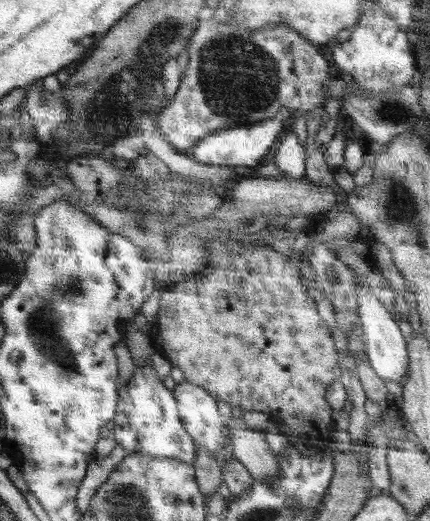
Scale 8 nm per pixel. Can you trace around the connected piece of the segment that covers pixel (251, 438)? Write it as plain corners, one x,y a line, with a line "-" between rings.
240,417
238,419
228,419
230,421
230,429
232,429
232,453
234,459
238,459
246,471
252,475
254,481
266,483
266,485
274,485
278,481
280,473
280,465
278,465
278,457
272,455
264,431
252,431
248,429

